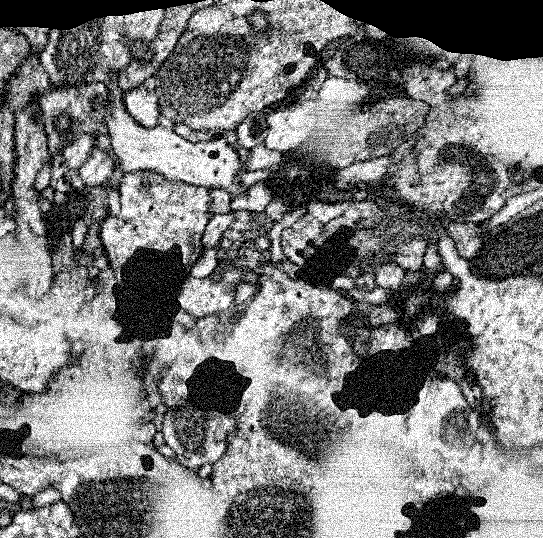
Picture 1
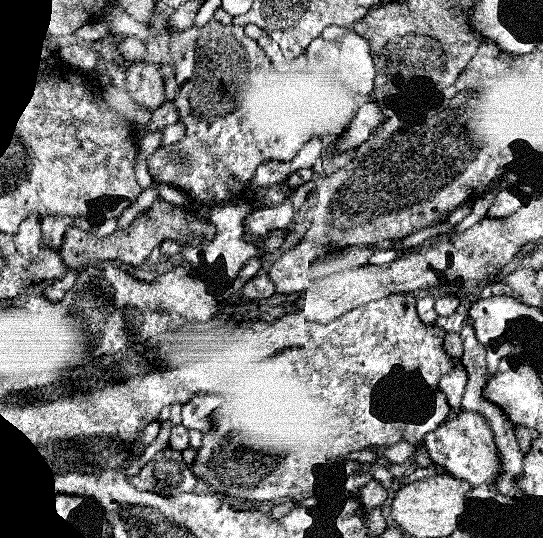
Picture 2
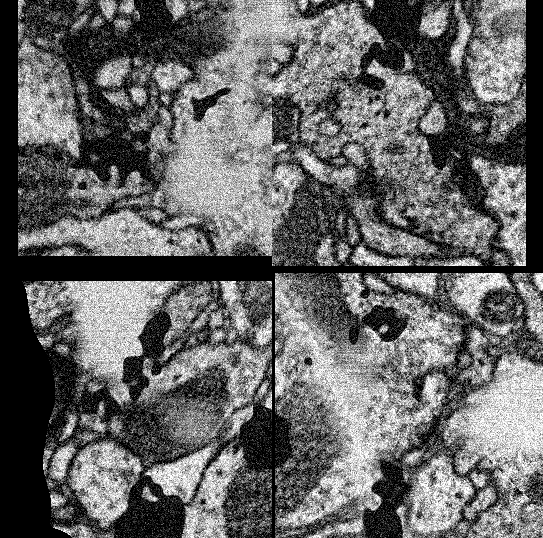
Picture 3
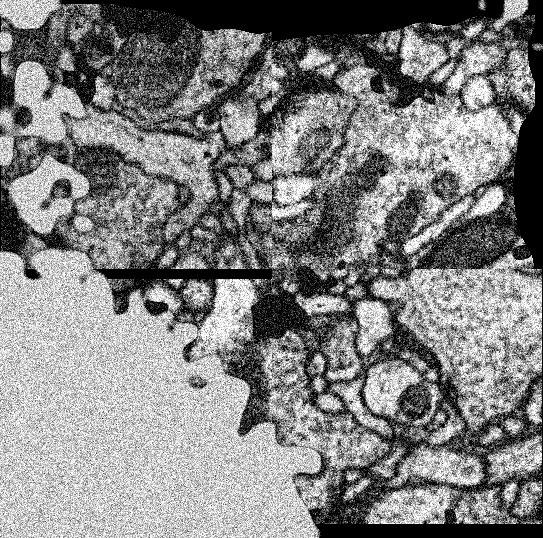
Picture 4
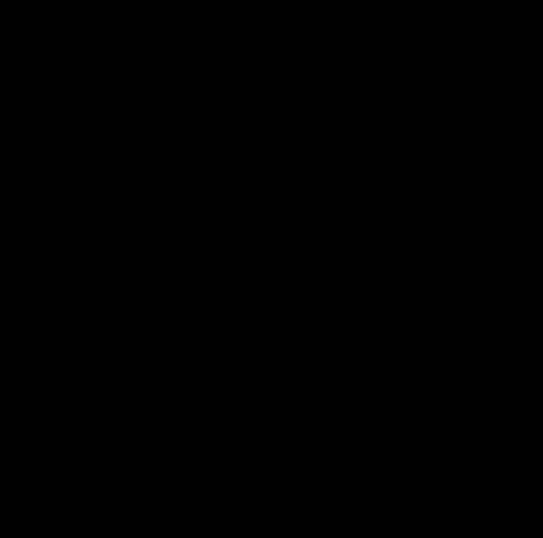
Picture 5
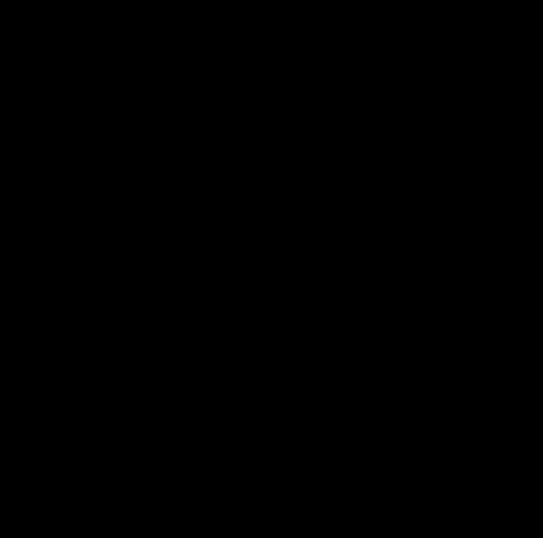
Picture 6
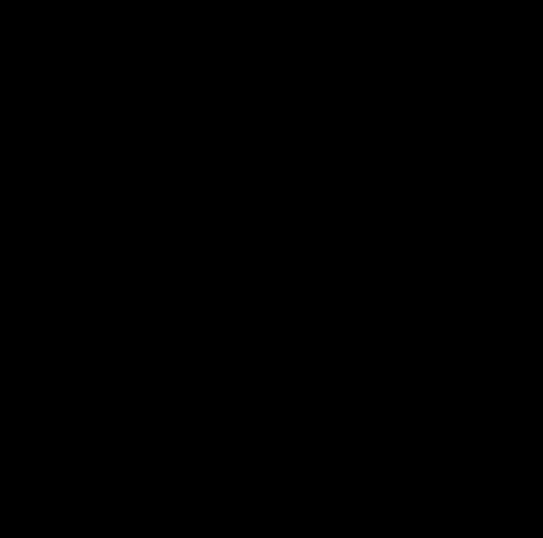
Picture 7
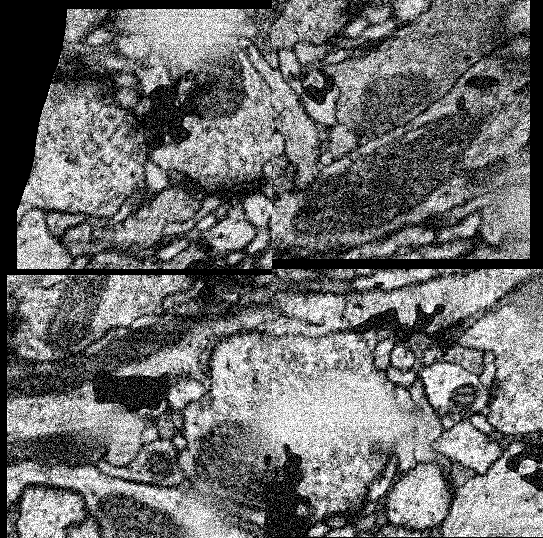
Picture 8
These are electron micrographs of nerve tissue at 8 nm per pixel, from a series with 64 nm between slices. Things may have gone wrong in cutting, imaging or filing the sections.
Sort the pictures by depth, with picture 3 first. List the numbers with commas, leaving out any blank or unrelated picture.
3, 1, 4, 8, 2

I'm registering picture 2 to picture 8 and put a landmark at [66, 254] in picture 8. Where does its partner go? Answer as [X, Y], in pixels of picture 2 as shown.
[65, 255]

